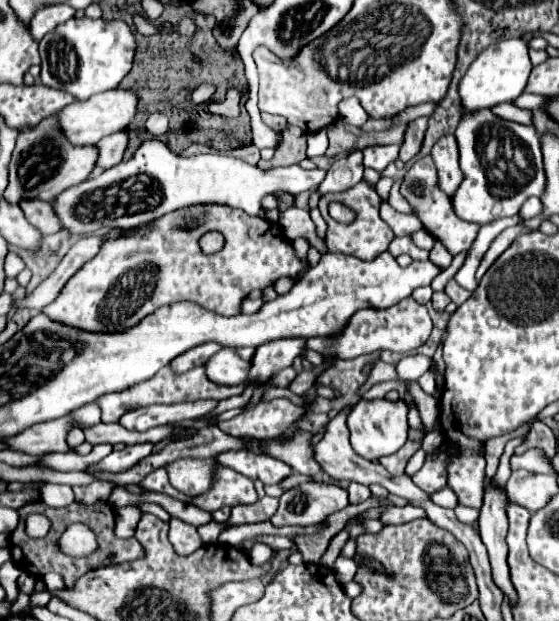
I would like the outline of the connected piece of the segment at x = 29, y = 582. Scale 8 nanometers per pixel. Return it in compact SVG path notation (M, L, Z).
M23 572L19 578L17 578L17 586L19 586L19 592L21 590L25 590L27 594L31 594L33 592L33 588L35 588L35 576L33 574L29 574L29 572Z

